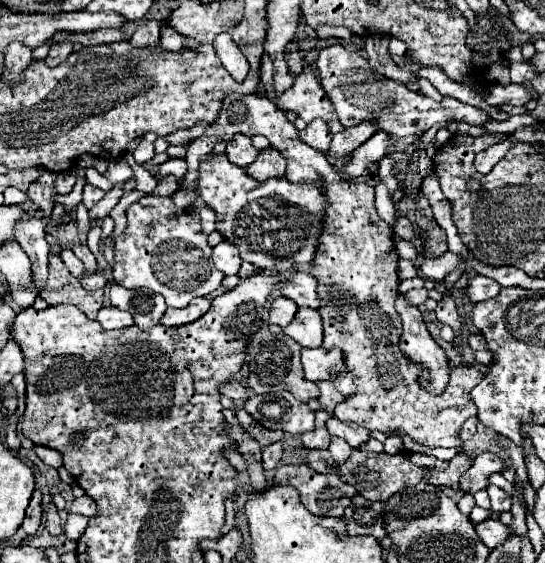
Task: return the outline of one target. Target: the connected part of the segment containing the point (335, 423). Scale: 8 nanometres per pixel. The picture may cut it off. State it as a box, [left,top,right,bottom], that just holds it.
[326,418,370,448]

